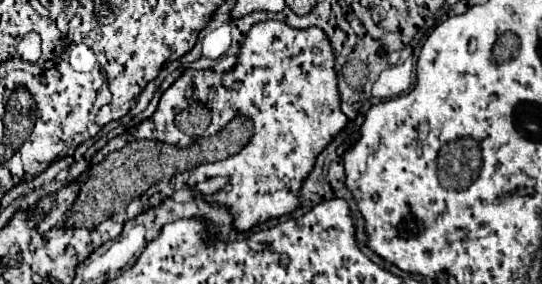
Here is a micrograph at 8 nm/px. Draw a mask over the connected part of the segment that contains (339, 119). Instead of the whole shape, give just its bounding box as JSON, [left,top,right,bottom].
[172,21,346,233]

